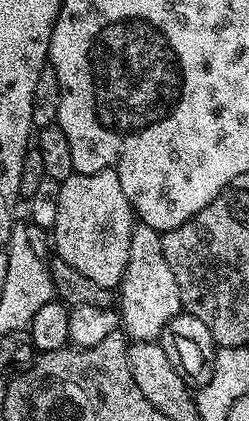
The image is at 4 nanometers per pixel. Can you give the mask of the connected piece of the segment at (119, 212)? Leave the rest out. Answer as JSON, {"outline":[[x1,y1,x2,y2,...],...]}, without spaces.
{"outline":[[115,171,75,172,60,182,58,219,50,231,55,256,82,271,82,275,94,279,94,283,115,290,130,259,133,224,132,204,126,199,126,191,122,191,122,183,118,183]]}

